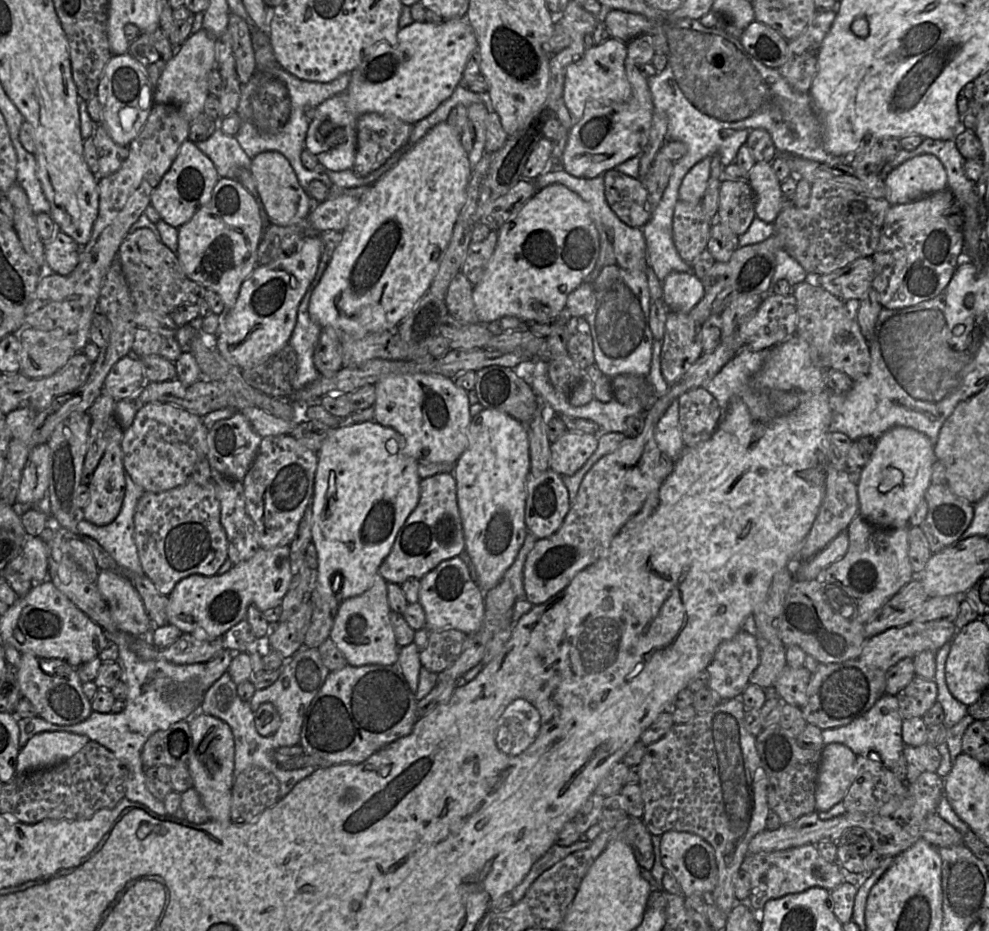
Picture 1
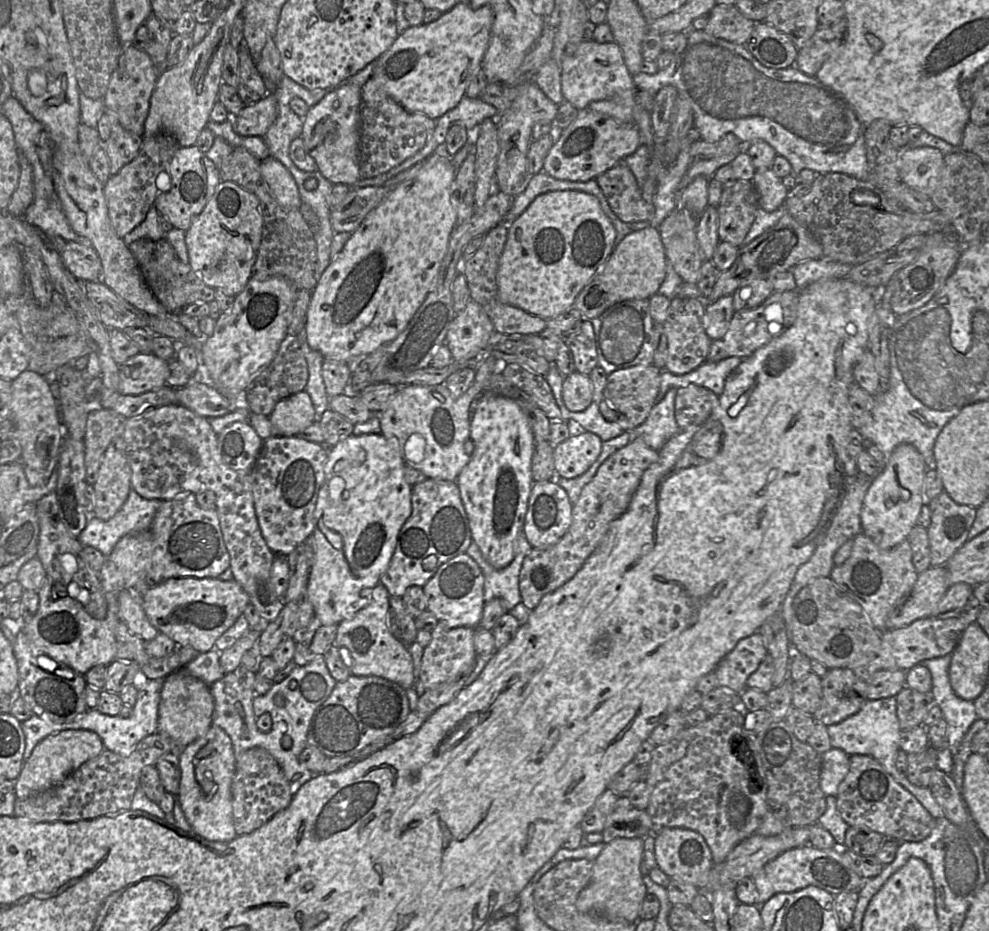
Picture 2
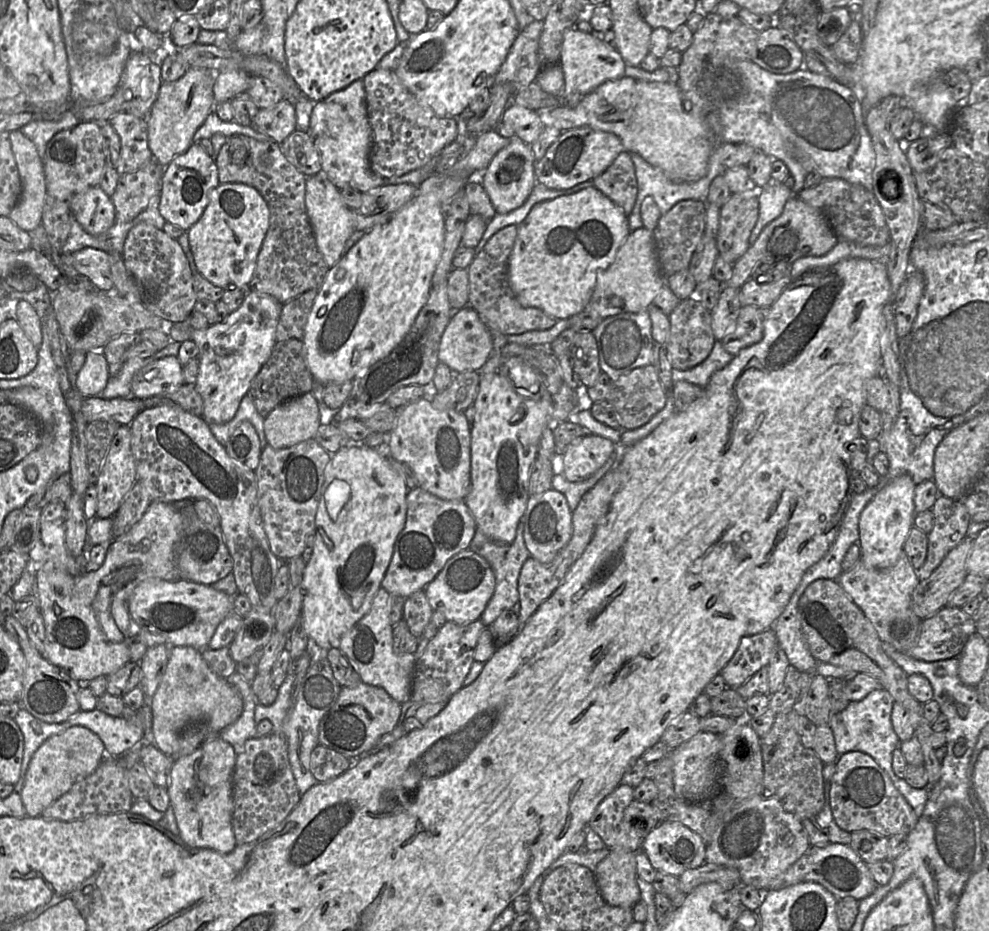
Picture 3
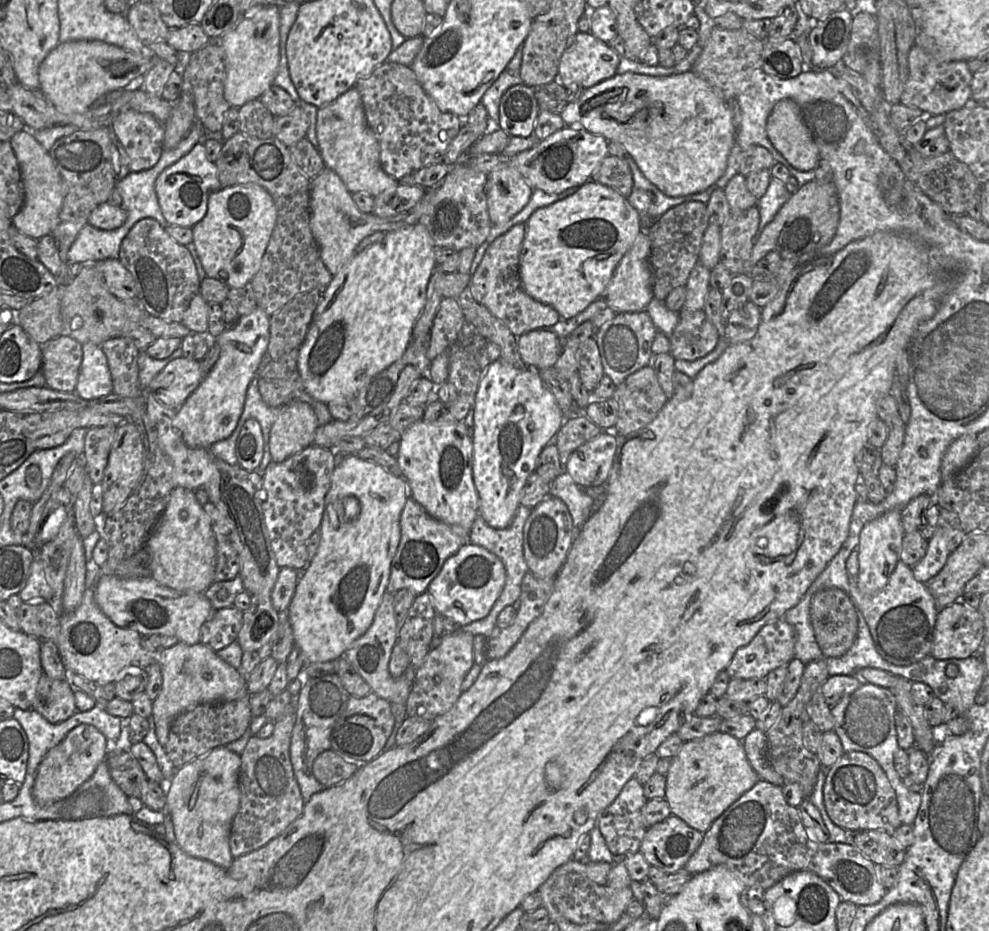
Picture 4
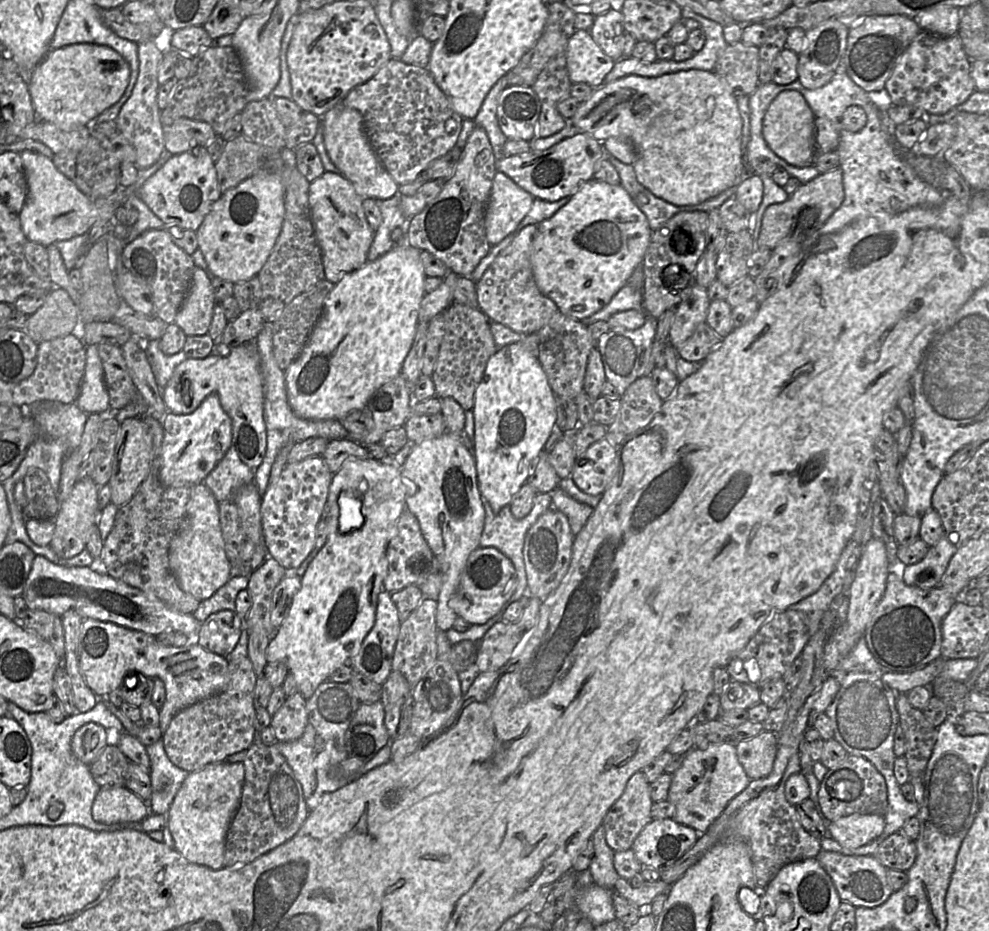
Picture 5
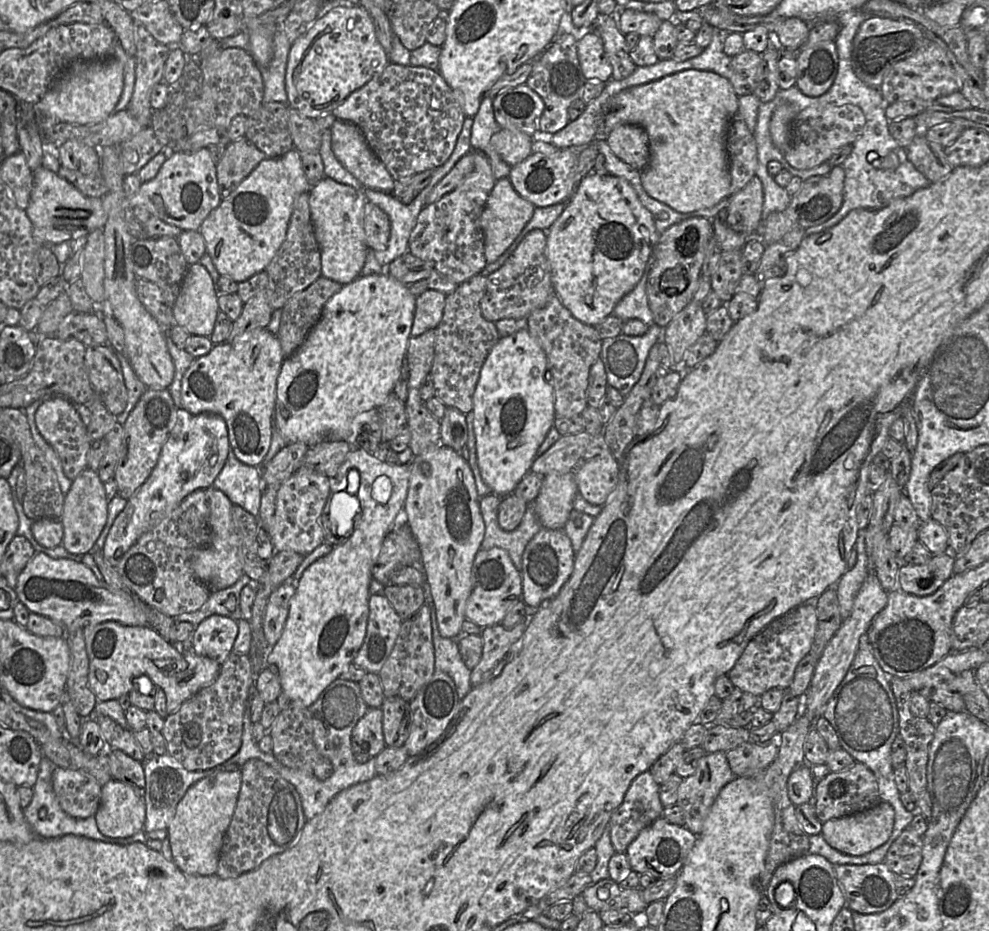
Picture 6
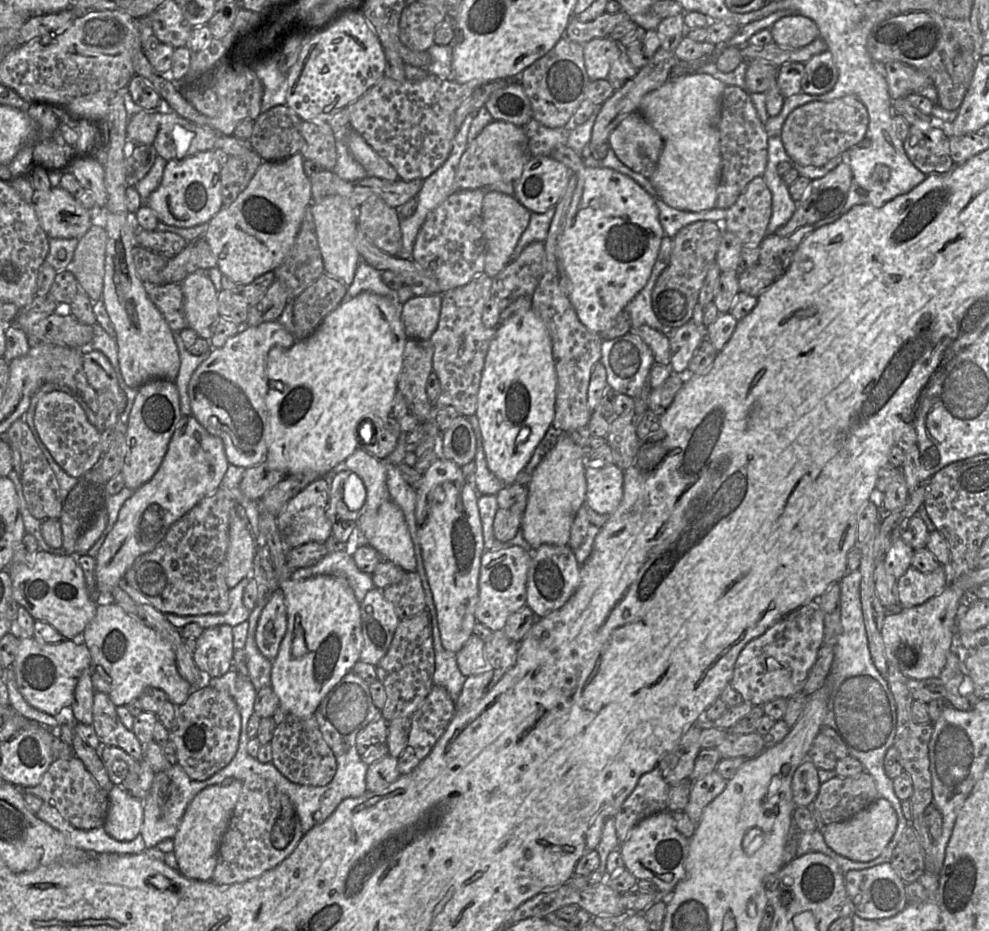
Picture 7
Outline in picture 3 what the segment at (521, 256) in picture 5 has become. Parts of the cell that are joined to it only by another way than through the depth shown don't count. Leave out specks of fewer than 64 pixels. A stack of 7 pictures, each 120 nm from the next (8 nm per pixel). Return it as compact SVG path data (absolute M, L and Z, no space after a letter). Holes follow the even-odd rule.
M518 225L497 231L465 269L469 276L469 302L485 325L504 335L516 335L551 328L557 320L538 308L524 307L516 299L509 281L509 258L518 233Z

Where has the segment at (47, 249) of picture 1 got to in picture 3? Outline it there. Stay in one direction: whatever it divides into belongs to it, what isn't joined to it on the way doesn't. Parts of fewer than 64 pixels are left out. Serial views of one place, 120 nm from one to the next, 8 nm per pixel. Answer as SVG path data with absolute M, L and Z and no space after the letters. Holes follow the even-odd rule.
M86 247L72 254L76 272L87 278L96 288L104 292L115 292L111 269L110 253Z

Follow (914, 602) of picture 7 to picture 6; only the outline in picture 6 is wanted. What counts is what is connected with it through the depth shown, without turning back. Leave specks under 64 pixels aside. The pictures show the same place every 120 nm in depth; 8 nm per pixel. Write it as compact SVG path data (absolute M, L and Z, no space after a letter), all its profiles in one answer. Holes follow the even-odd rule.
M948 547L946 553L932 555L924 565L901 565L898 569L899 588L920 597L933 594L953 575L954 560Z

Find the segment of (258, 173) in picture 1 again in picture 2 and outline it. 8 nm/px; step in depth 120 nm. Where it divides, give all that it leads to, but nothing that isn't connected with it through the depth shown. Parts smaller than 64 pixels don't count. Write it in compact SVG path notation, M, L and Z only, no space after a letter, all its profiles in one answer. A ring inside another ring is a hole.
M272 156L261 160L261 175L272 196L287 210L300 209L301 197L291 172Z

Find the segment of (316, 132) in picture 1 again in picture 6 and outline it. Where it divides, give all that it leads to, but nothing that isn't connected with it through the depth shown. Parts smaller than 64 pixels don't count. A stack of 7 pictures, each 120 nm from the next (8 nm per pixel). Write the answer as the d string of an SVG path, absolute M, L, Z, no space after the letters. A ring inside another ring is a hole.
M336 119L330 130L332 151L341 165L365 188L391 193L395 180L371 150L359 128Z

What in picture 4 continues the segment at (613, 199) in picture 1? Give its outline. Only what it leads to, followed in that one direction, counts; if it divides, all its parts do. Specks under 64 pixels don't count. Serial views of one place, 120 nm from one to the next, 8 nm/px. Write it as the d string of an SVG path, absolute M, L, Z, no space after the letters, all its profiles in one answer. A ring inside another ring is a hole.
M608 155L594 172L593 181L609 186L628 198L633 189L633 175L625 158Z

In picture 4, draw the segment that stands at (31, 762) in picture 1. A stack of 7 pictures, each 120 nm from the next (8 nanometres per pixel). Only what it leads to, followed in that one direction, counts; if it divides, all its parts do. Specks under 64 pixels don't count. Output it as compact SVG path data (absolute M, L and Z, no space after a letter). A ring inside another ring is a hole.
M80 724L48 751L38 766L32 796L36 803L47 806L72 797L89 780L109 754L109 742L95 726Z

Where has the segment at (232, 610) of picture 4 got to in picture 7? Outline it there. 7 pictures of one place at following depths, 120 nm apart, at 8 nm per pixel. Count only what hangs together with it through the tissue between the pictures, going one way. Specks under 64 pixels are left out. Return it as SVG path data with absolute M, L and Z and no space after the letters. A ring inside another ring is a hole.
M226 624L204 629L192 654L198 669L208 679L228 673L233 656L233 628Z

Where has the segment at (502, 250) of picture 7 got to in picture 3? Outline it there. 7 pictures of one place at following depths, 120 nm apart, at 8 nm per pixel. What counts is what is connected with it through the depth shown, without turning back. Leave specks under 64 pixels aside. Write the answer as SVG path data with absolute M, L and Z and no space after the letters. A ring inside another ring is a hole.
M516 135L494 156L483 172L482 185L497 213L507 214L524 204L536 184L534 164L531 145Z

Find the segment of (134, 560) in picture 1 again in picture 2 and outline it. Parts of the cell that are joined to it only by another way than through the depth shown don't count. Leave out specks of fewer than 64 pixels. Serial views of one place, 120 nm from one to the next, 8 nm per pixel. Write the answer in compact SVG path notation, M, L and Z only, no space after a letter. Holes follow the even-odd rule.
M131 488L126 501L112 518L102 521L90 516L77 540L107 557L123 536L150 529L162 501L142 498Z

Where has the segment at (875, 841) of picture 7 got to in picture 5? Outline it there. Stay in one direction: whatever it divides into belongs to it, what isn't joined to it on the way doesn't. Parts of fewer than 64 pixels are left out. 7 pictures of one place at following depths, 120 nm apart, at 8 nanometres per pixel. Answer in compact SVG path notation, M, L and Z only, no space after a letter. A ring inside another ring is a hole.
M852 814L831 821L827 830L831 838L845 848L864 846L880 836L885 817L876 814Z

